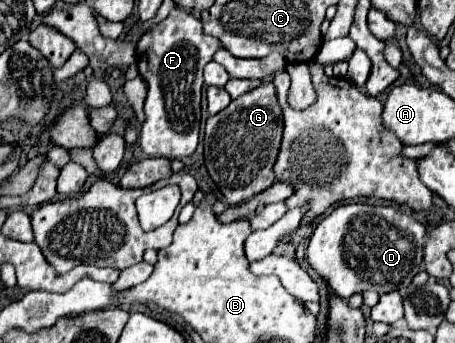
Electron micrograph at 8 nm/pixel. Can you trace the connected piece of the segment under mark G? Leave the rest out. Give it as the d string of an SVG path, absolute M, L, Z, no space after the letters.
M263 82L255 90L235 98L225 110L207 118L205 124L205 166L229 206L247 202L273 184L273 162L283 134L283 116L277 106L275 86Z

